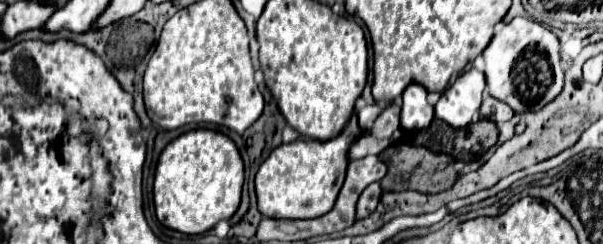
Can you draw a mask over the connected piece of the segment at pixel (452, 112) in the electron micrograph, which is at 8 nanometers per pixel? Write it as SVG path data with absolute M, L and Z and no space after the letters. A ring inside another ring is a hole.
M476 69L466 71L452 83L452 87L448 87L440 95L438 103L434 105L434 115L454 129L466 127L468 123L472 123L474 113L480 109L484 87L484 73Z

